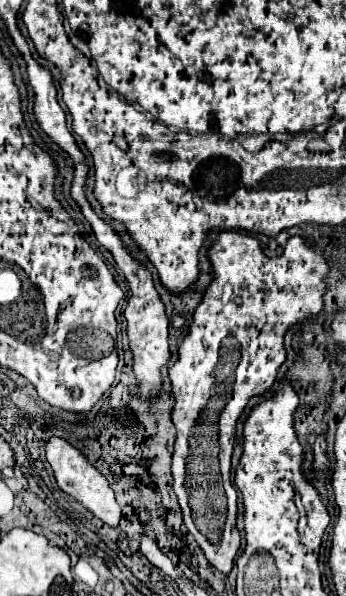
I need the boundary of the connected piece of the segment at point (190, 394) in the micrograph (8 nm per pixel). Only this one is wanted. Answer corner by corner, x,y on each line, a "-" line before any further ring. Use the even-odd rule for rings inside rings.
221,232
215,246
209,250
209,258
213,262
215,278
193,314
189,334
179,348
179,360
169,366
169,378
175,394
171,416
177,428
171,472
173,490
177,494
187,530
195,536
211,566
221,574
229,574
241,546
241,534
237,530
237,492
231,484
231,456
237,420
253,396
265,394
273,386
277,370
287,358
283,344
287,330
295,324
303,324
305,320
315,320
321,312
323,294
327,288
323,280
329,266
323,254
317,248
307,246
301,236
291,236
279,258
269,258
263,250
259,250
259,242
255,238
247,234

